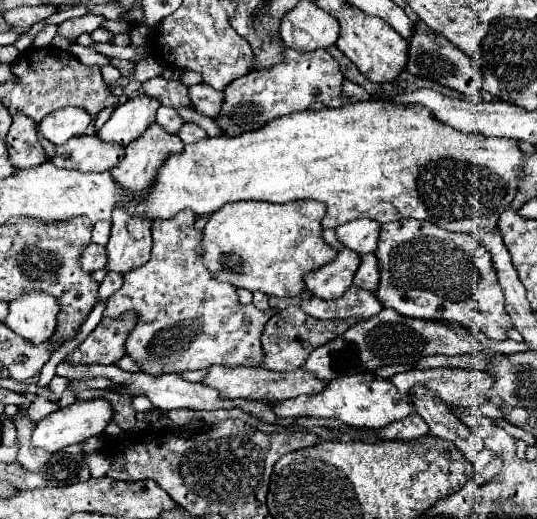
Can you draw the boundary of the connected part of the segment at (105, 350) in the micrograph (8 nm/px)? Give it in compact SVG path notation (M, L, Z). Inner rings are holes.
M125 313L125 317L117 317L117 319L103 317L101 323L91 331L91 335L63 361L73 361L73 365L117 363L125 355L125 341L135 321L137 317L133 317L133 313Z

